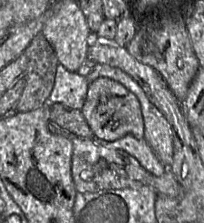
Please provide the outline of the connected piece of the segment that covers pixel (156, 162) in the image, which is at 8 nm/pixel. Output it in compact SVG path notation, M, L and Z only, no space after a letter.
M126 135L114 142L108 142L95 136L91 138L91 140L105 148L122 150L130 154L137 159L146 171L156 177L162 176L167 171L166 166L159 160L154 150L145 139L136 139L132 135Z

